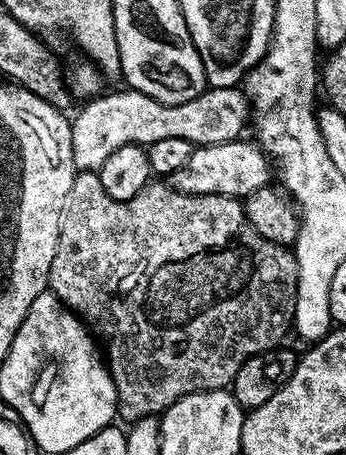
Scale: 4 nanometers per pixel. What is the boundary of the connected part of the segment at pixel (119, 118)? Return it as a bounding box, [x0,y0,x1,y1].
[71,85,253,172]

